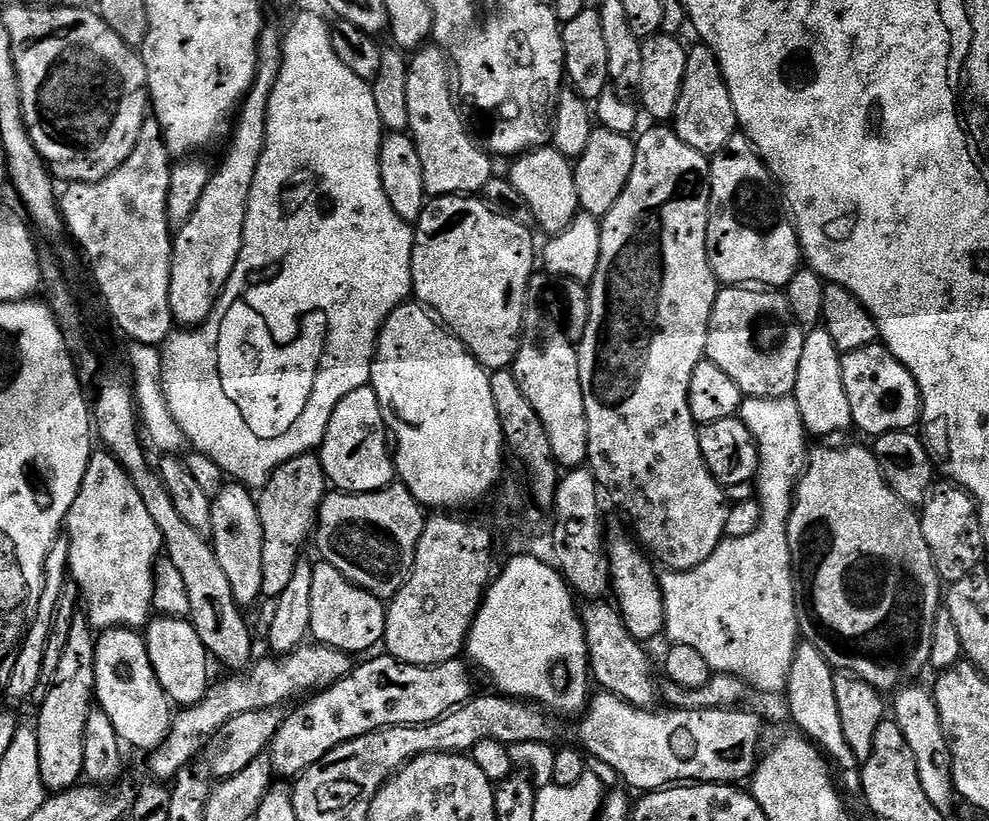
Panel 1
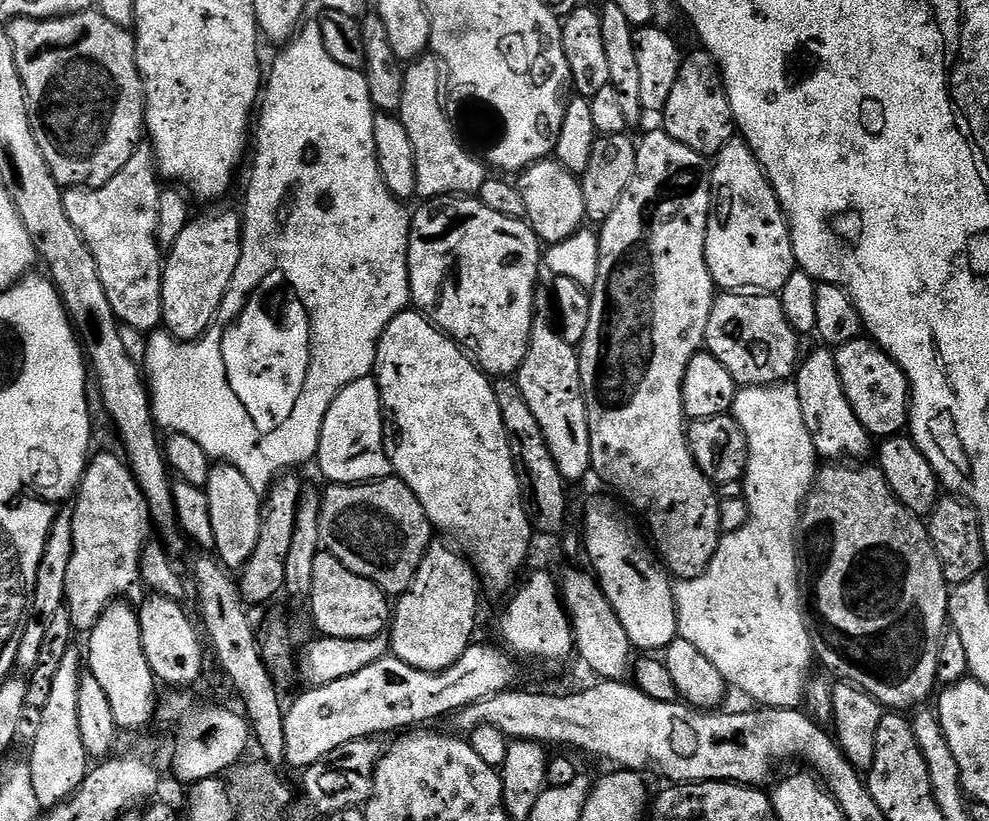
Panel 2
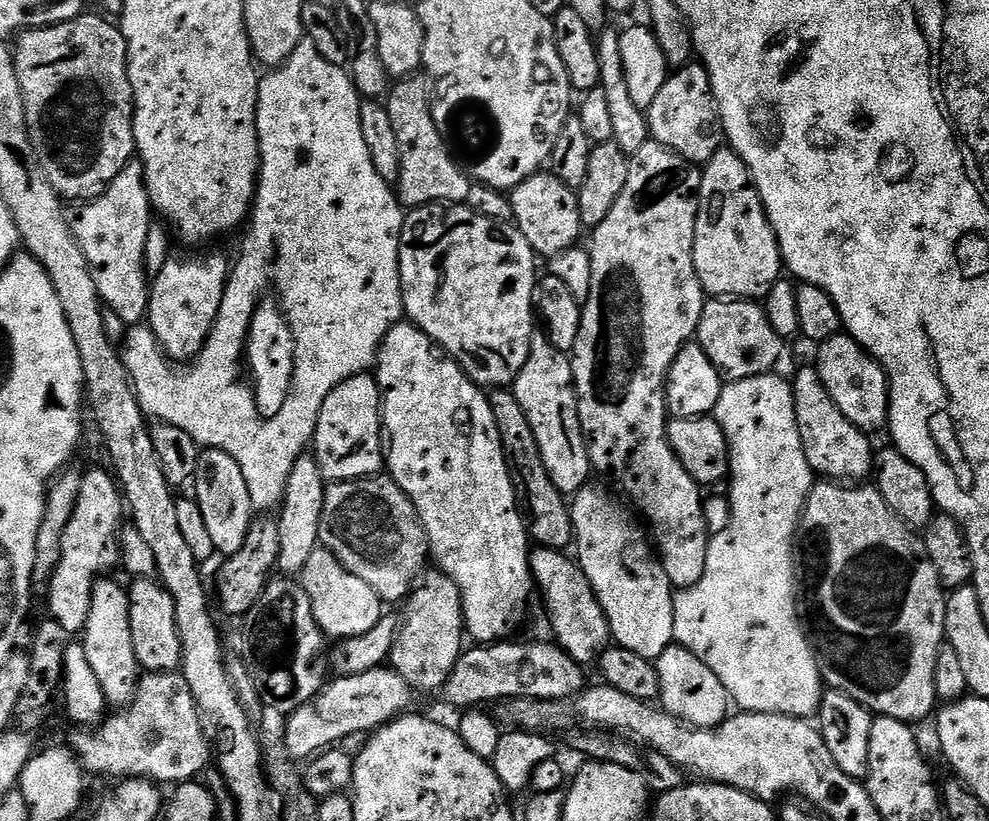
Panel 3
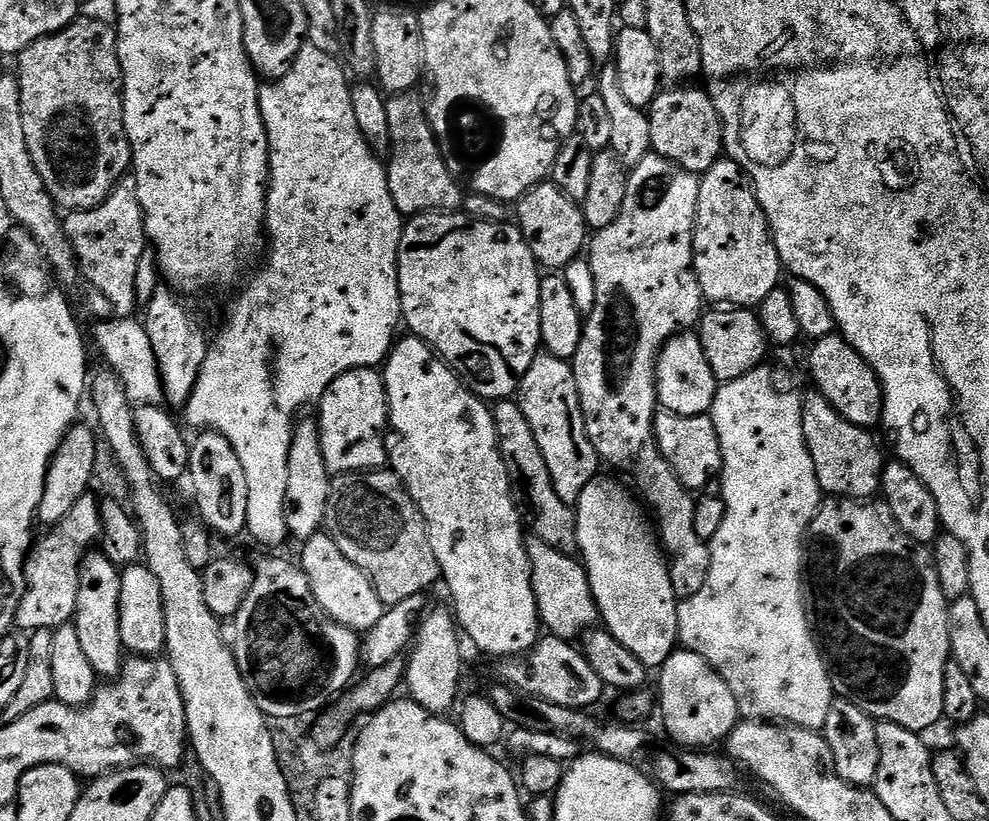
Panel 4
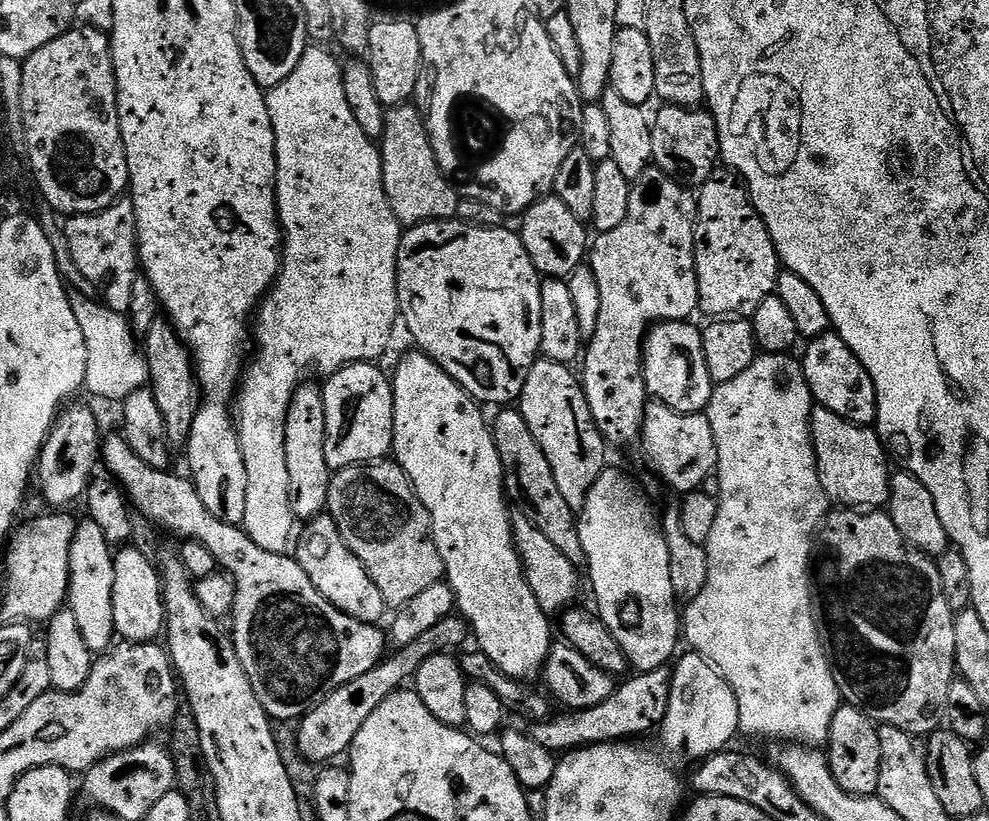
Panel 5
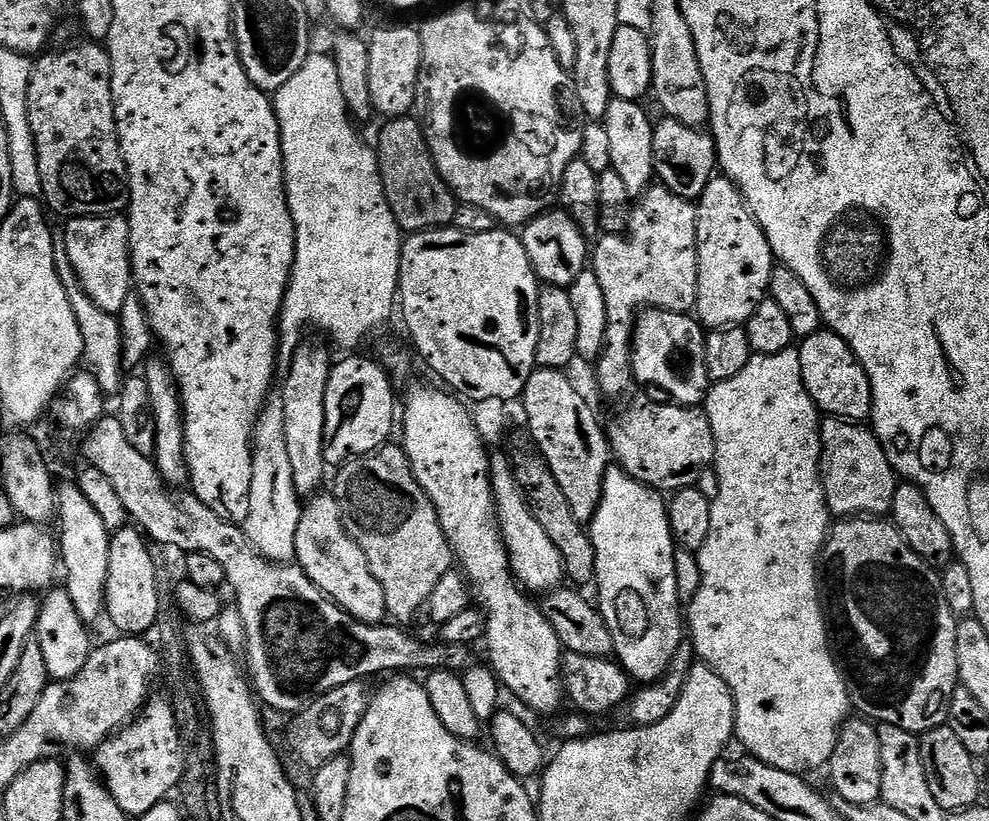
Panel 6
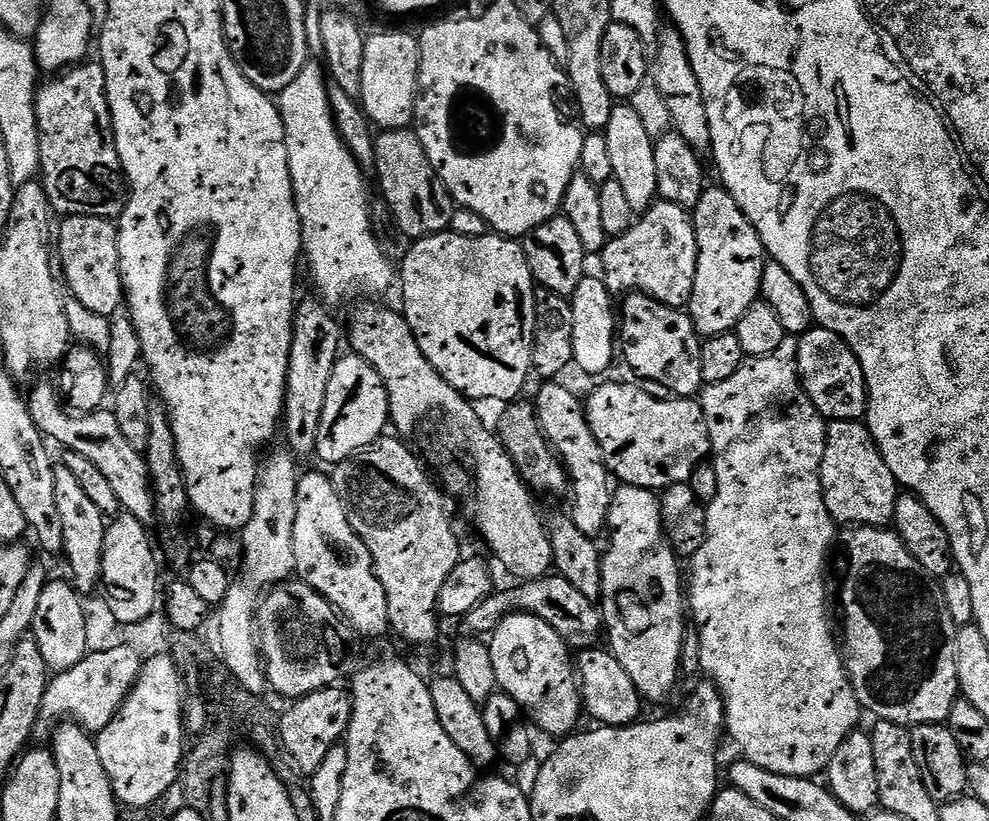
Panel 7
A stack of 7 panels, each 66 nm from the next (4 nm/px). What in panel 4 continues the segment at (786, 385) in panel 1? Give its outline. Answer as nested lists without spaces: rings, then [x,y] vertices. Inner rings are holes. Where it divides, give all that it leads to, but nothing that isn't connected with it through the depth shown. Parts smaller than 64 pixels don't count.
[[[735,306],[712,311],[716,312],[708,310],[701,315],[698,335],[706,354],[706,362],[710,370],[714,370],[717,381],[727,382],[742,378],[747,372],[761,367],[765,363],[764,355],[770,351],[770,345],[768,336],[760,325],[759,315],[755,311]]]

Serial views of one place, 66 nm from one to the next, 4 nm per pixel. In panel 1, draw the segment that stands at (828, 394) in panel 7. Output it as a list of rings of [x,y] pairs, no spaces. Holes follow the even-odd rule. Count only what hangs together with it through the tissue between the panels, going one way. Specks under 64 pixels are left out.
[[[880,342],[845,352],[840,357],[842,362],[842,383],[846,385],[846,398],[850,398],[850,414],[853,425],[861,428],[869,438],[875,438],[891,432],[911,432],[920,422],[920,382],[912,377],[902,362]]]

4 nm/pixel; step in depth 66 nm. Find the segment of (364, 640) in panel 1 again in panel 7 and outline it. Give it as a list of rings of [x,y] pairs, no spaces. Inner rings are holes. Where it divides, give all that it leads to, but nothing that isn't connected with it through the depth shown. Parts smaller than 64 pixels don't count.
[[[308,472],[297,479],[294,562],[295,575],[331,602],[361,637],[389,635],[386,590],[378,582],[366,542],[350,526],[348,511],[332,485],[331,475]]]

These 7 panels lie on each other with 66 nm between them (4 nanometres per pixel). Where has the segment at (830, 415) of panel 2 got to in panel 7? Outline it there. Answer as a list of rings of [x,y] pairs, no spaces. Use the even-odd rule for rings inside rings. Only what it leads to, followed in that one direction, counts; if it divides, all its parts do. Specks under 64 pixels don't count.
[[[830,420],[827,425],[820,481],[830,518],[840,526],[888,528],[894,518],[898,485],[874,442],[871,427],[859,420]]]

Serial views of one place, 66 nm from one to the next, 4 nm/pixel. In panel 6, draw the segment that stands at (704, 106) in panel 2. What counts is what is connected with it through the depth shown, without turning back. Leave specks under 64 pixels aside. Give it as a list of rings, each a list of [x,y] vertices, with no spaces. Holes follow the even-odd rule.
[[[661,119],[654,127],[655,179],[678,198],[699,201],[702,190],[718,168],[718,144],[704,128],[691,128],[677,120]]]

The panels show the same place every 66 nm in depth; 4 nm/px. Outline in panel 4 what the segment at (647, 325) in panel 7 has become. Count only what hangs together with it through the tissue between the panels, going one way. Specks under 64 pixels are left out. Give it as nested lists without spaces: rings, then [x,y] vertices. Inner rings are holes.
[[[695,331],[671,336],[665,342],[656,363],[656,399],[663,411],[679,416],[707,416],[712,411],[717,387],[716,375],[706,362],[702,342]]]

